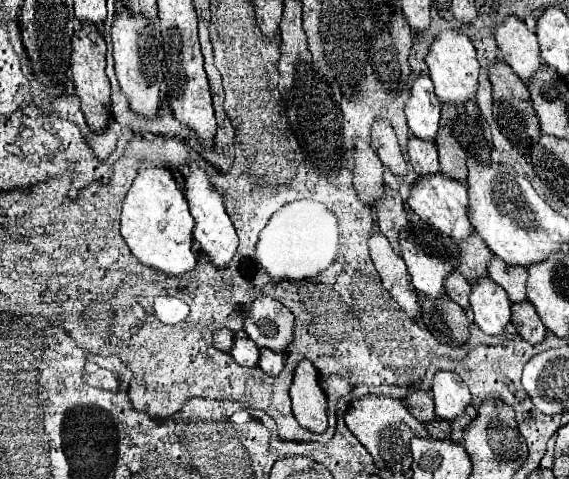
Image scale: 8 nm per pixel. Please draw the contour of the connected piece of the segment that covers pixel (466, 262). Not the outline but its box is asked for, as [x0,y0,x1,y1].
[457,234,493,284]

